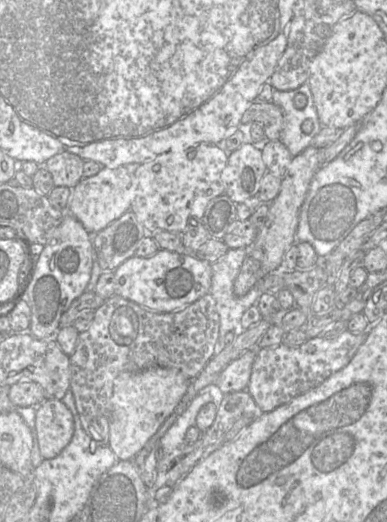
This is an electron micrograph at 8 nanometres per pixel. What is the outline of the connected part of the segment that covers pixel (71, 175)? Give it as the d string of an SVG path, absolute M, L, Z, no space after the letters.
M62 152L48 159L43 166L52 176L54 186L74 188L83 178L84 160L79 156Z

